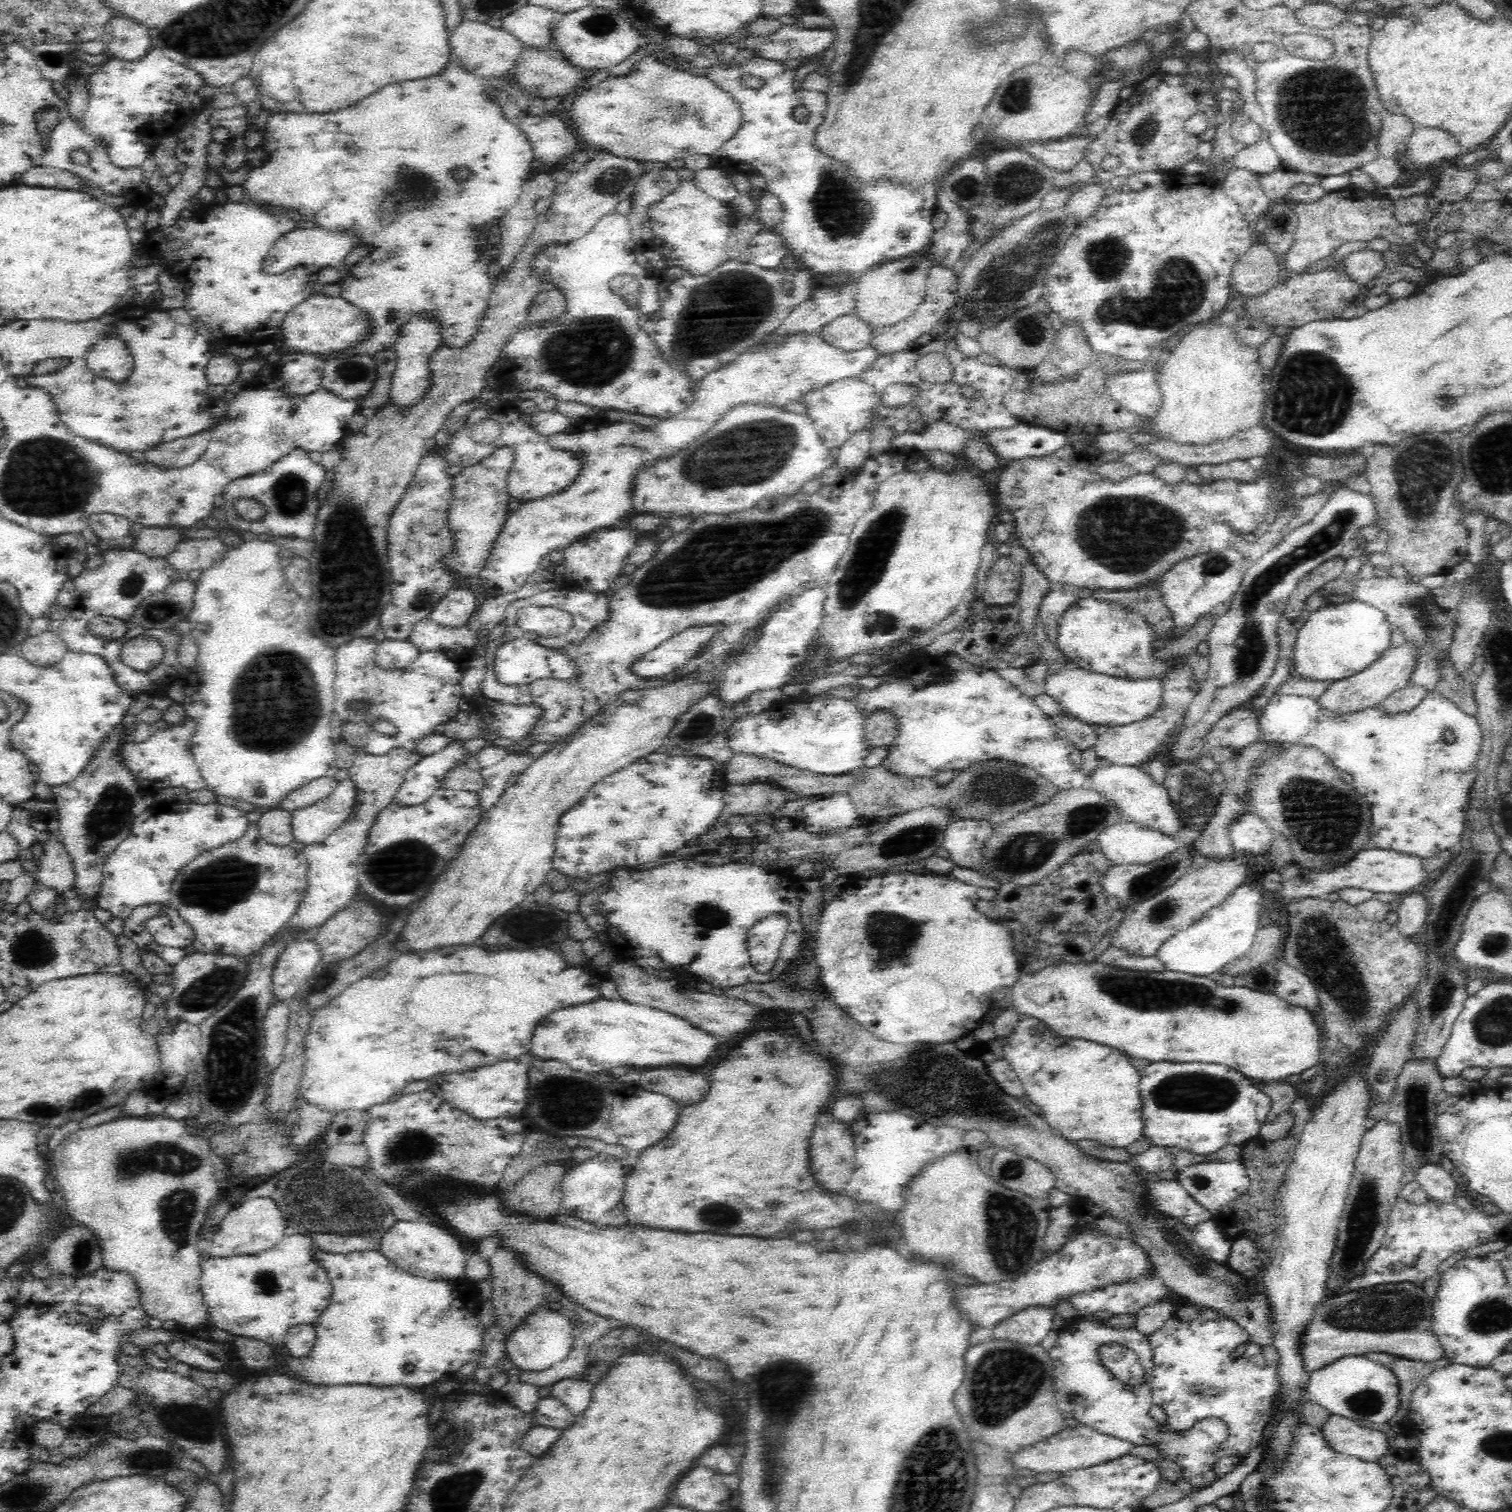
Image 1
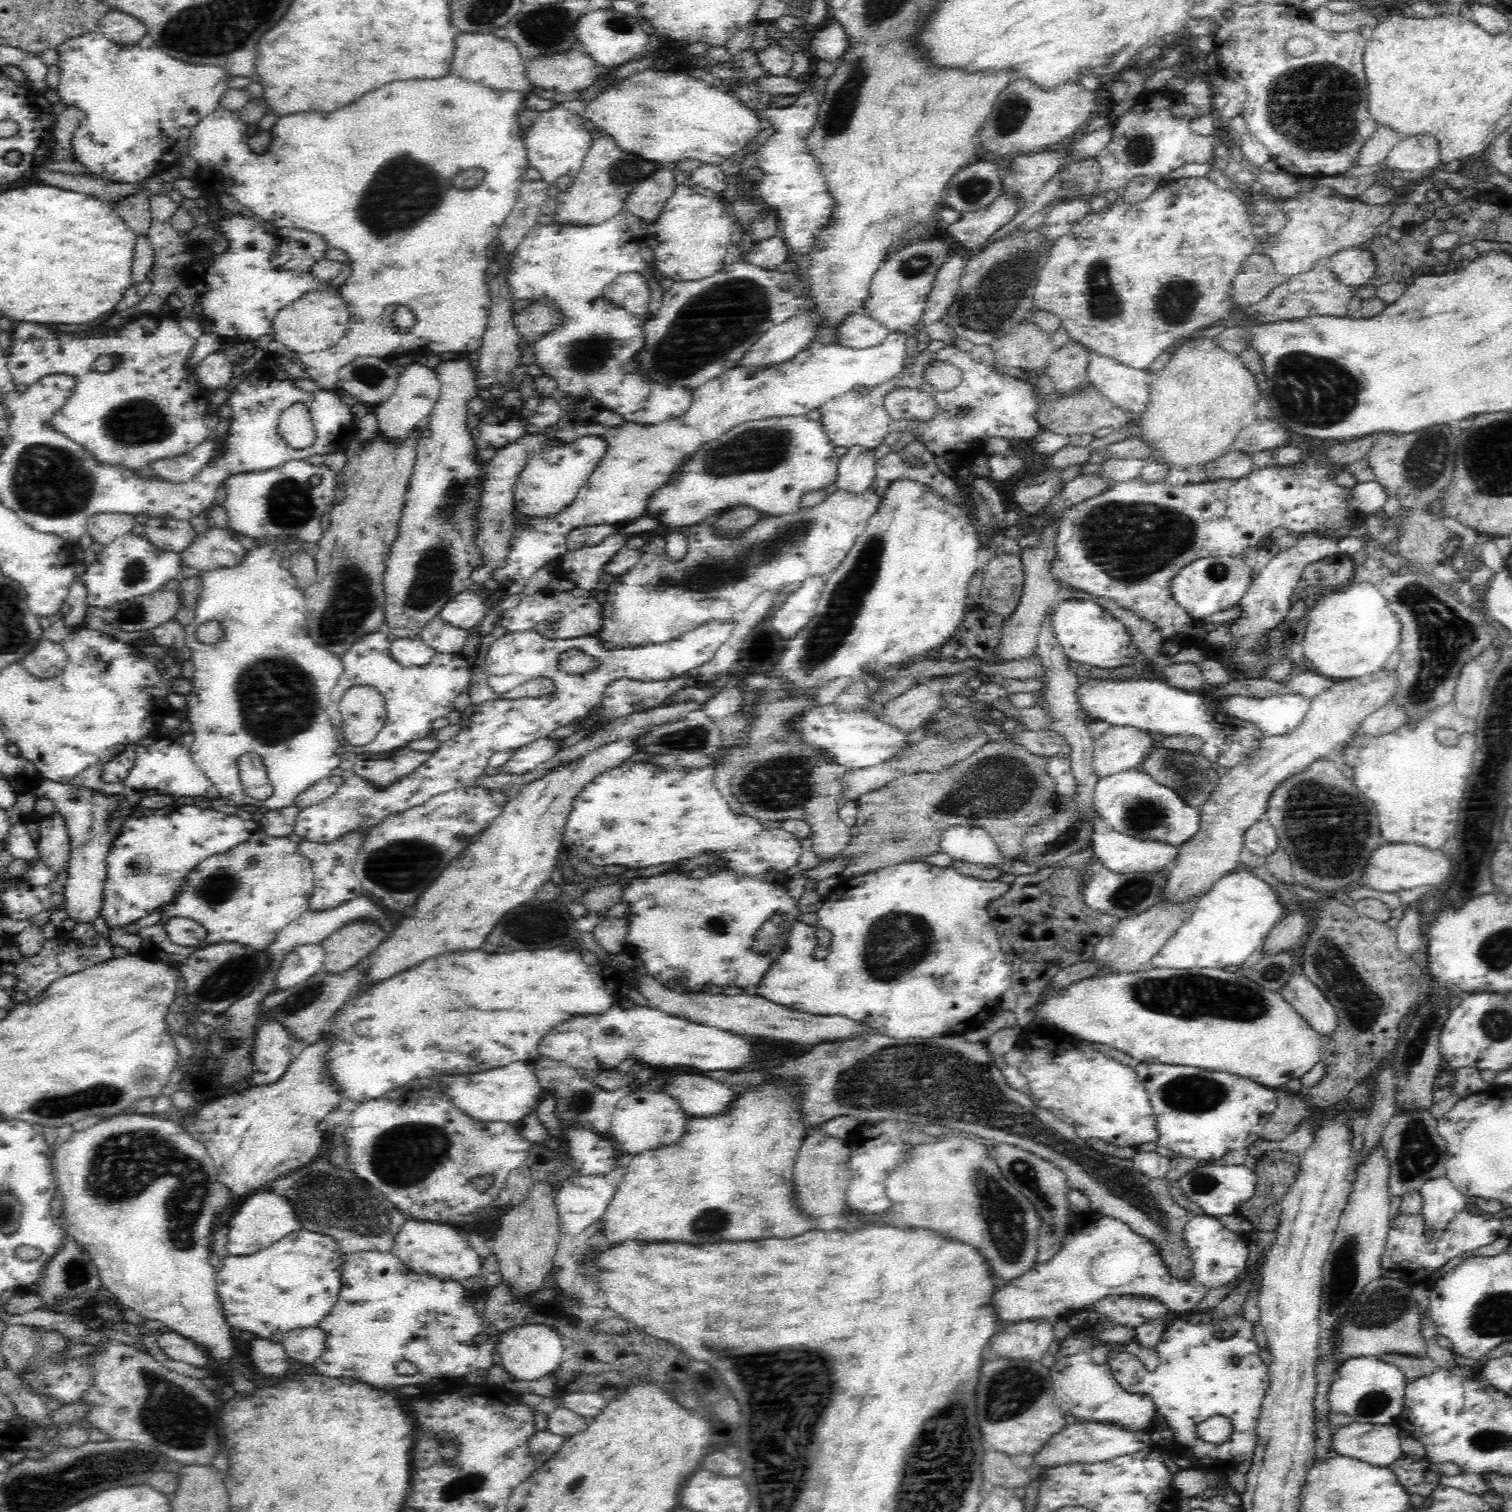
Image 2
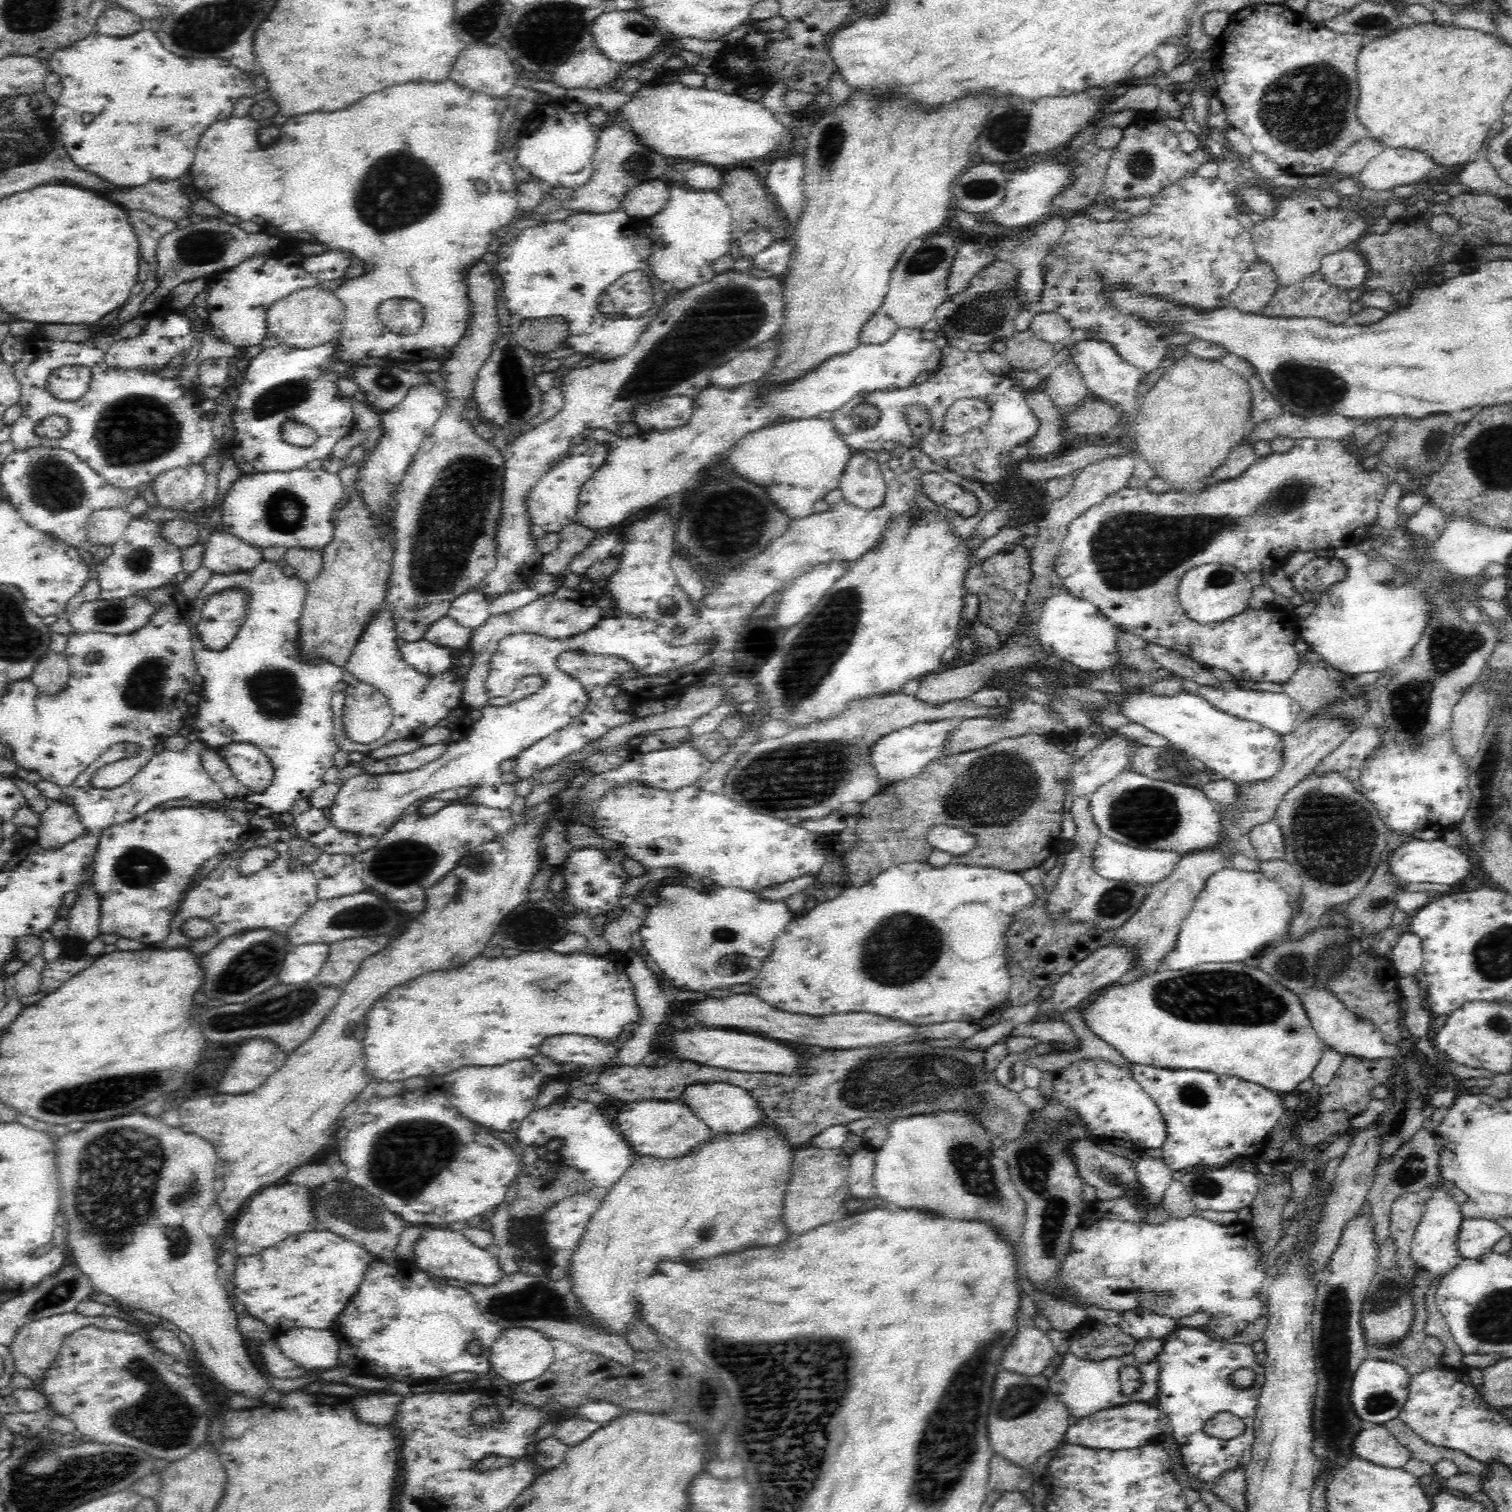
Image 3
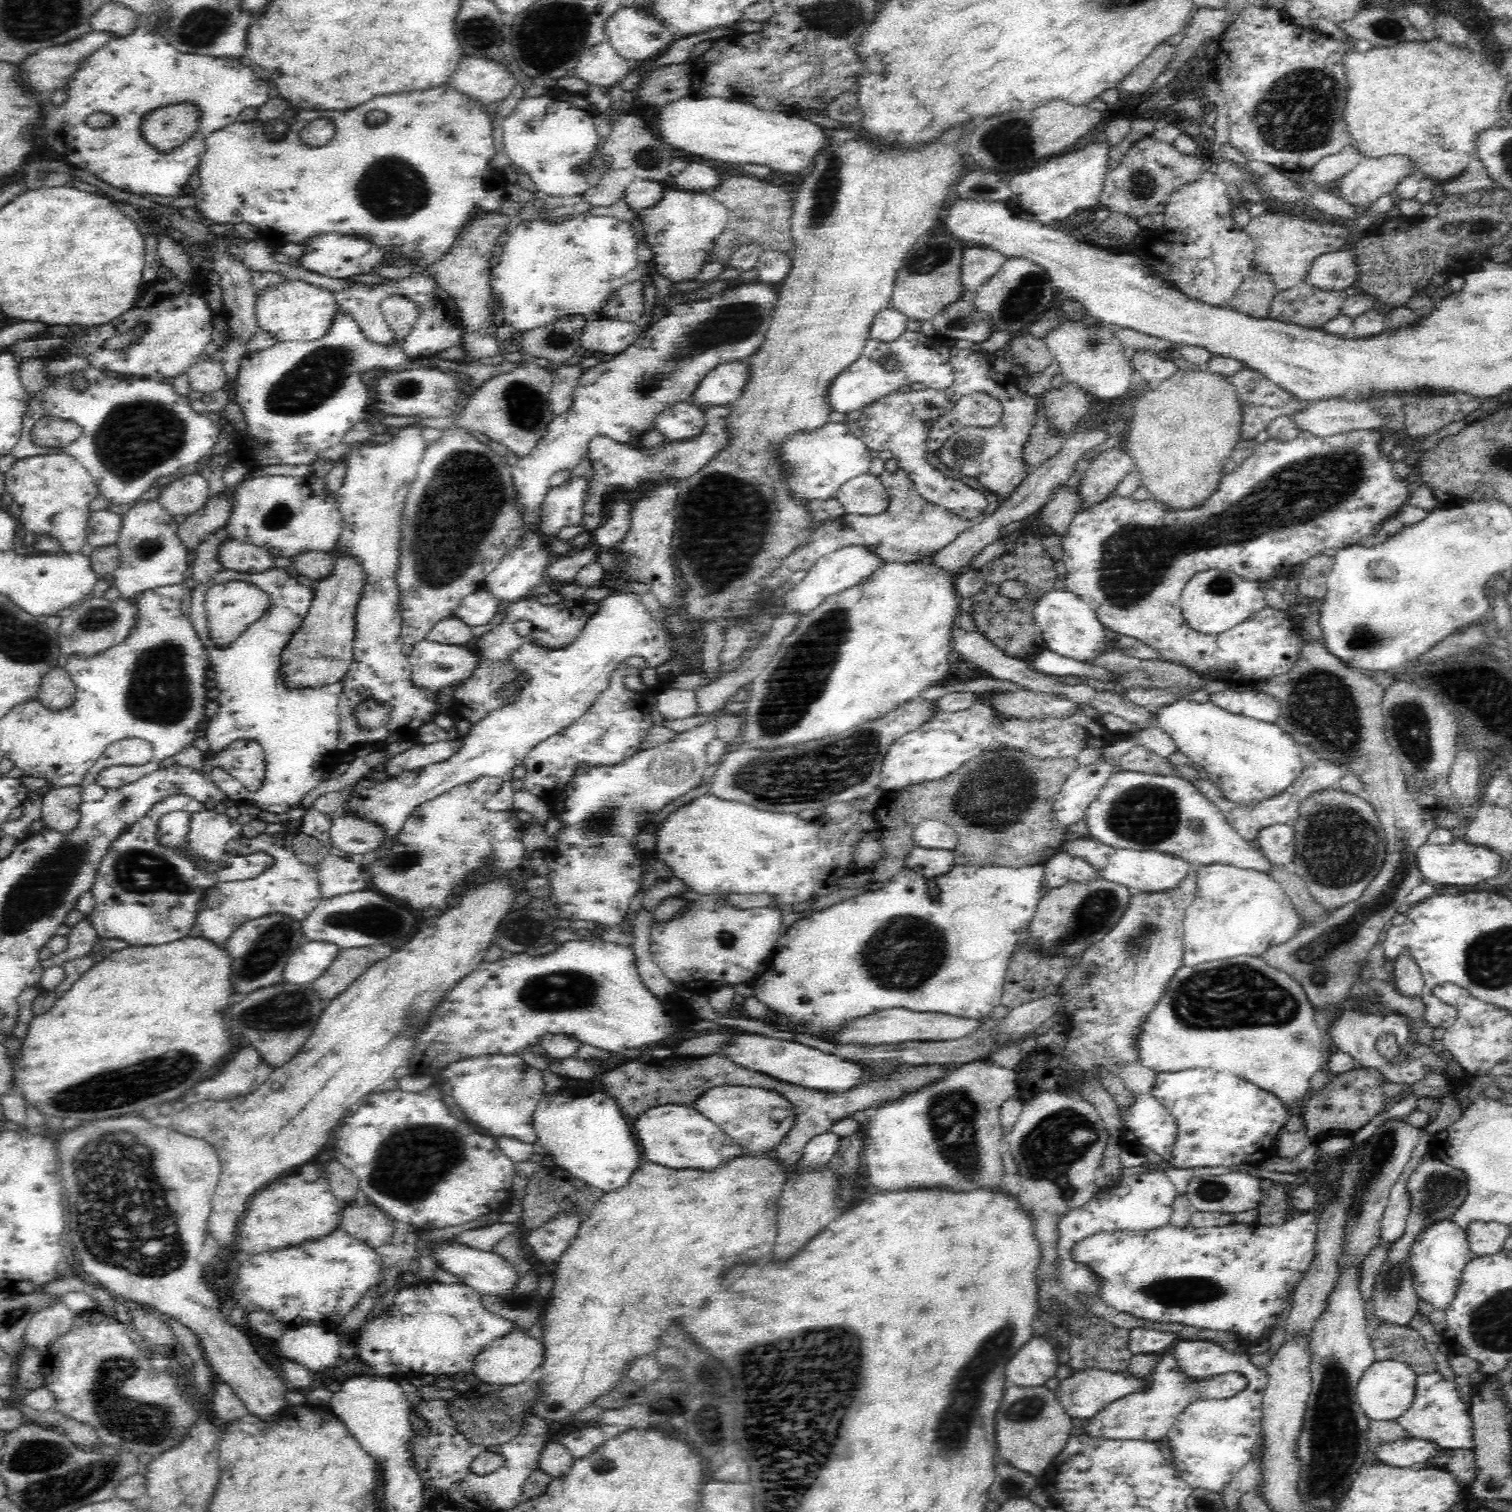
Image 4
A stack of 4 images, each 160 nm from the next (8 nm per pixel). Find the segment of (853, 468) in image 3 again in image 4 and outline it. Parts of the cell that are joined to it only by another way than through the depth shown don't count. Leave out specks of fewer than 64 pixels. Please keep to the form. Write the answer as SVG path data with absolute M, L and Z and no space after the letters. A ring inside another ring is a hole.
M869 470L847 480L835 497L846 513L854 515L879 515L889 505L889 494L881 477Z

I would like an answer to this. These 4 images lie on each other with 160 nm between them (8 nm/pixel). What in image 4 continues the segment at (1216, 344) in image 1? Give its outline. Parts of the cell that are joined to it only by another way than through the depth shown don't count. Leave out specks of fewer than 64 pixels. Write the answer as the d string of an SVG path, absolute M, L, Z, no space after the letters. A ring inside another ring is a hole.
M1201 367L1199 370L1180 370L1176 369L1166 380L1163 380L1155 390L1146 391L1144 396L1138 397L1136 400L1133 414L1129 416L1130 424L1125 431L1123 445L1132 456L1136 470L1140 472L1142 477L1142 486L1146 488L1150 498L1160 499L1162 503L1170 505L1172 509L1187 509L1188 507L1196 507L1201 502L1208 498L1218 486L1219 480L1223 476L1223 468L1232 454L1234 447L1239 443L1241 438L1241 421L1242 421L1242 401L1238 395L1238 389L1234 383L1230 383L1224 375L1218 371L1210 371L1206 367Z

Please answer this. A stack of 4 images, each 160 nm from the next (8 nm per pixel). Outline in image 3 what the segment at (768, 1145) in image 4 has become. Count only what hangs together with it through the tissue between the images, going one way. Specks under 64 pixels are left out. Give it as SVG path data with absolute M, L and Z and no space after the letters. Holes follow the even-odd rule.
M726 1082L690 1083L683 1088L680 1100L686 1103L686 1106L691 1108L691 1112L694 1112L695 1116L706 1123L716 1136L736 1134L732 1130L746 1132L748 1127L755 1125L758 1121L765 1120L759 1105L749 1096L747 1090Z

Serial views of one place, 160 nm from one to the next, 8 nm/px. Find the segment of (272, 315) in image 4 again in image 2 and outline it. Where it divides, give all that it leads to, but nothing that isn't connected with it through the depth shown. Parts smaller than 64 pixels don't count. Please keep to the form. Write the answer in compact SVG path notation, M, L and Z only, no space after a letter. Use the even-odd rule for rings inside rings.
M324 287L284 306L276 317L273 325L275 340L300 354L318 352L336 346L349 328L348 306L336 290Z

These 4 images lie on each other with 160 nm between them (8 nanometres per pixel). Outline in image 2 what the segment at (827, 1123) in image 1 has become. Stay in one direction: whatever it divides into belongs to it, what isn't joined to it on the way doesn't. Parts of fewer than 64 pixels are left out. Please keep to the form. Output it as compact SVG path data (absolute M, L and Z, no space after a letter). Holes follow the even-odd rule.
M822 1125L808 1130L794 1168L794 1182L798 1182L796 1191L800 1194L798 1205L804 1209L804 1213L818 1217L836 1213L840 1215L847 1210L845 1200L851 1181L851 1149L852 1145L847 1140L831 1136Z

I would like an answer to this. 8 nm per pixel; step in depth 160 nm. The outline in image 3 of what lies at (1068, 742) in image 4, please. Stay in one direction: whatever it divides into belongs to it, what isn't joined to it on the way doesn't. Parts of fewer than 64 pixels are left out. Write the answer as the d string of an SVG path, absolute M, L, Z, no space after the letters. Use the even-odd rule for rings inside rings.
M957 719L924 721L890 731L876 739L869 748L869 764L875 768L879 777L888 782L910 778L921 771L927 762L943 755L941 750L947 741L946 735L955 727L956 722Z

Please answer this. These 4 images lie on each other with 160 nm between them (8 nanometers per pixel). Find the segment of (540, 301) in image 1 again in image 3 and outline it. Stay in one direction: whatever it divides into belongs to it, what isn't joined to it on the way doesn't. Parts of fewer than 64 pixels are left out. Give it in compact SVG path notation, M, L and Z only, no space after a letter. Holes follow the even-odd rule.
M563 316L524 317L521 322L514 332L516 341L533 354L556 351L570 339Z

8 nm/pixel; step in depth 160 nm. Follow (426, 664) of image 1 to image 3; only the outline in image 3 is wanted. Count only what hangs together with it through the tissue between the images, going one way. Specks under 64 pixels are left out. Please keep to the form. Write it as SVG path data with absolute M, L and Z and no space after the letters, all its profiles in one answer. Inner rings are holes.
M385 609L380 614L374 614L374 620L366 626L358 644L351 650L352 654L348 658L345 668L358 680L370 683L372 687L376 687L382 694L386 695L393 710L393 719L388 732L375 742L368 745L352 742L346 736L343 727L346 685L336 686L331 698L331 709L333 710L335 739L340 750L362 752L362 754L369 755L374 748L380 748L380 746L390 742L418 739L425 730L445 719L450 711L458 708L458 704L461 703L465 679L461 672L464 670L458 669L457 662L454 662L453 666L446 672L435 675L422 674L404 662L399 647L400 641L395 633L395 622L391 618L389 610Z

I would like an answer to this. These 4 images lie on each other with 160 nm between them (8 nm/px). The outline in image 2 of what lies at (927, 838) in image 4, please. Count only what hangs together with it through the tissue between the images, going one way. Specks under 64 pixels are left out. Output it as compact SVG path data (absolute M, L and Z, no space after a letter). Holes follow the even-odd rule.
M951 826L942 832L939 844L944 849L943 852L952 854L956 860L964 858L966 864L995 868L1001 874L1018 876L1018 874L1032 874L1040 870L1035 866L1004 858L992 835L980 826Z

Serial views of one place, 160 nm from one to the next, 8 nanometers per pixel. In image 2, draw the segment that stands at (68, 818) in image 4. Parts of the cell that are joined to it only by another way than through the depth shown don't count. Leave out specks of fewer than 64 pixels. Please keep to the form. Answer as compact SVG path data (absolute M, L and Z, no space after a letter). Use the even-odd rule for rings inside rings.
M54 812L46 815L39 824L39 842L36 847L43 864L51 874L62 876L68 870L71 846L63 818Z

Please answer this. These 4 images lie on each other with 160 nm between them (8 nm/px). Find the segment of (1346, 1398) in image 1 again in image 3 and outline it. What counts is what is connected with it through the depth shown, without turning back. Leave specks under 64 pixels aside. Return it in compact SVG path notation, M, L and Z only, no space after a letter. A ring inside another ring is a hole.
M1366 1358L1354 1373L1350 1388L1351 1409L1365 1424L1380 1425L1398 1416L1409 1395L1411 1376L1399 1364Z

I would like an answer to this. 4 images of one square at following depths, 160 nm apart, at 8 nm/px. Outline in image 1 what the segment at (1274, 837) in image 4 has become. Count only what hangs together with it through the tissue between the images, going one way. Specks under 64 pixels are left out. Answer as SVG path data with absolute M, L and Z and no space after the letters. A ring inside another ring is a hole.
M1248 812L1233 818L1227 826L1227 837L1234 850L1245 850L1248 856L1266 857L1271 850L1274 831L1261 816Z

